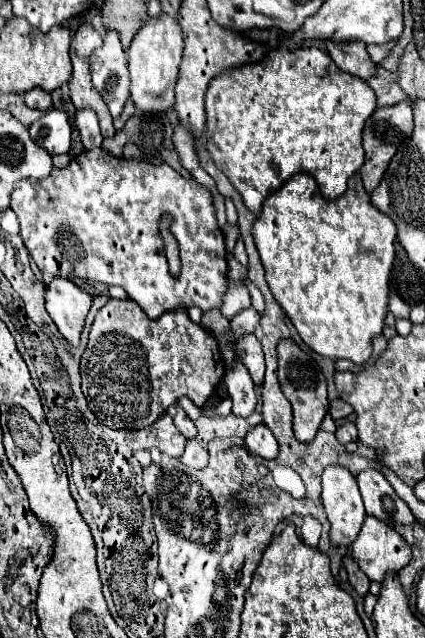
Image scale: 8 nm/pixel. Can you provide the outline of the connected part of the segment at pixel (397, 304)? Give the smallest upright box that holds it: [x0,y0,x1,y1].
[389,295,409,317]

